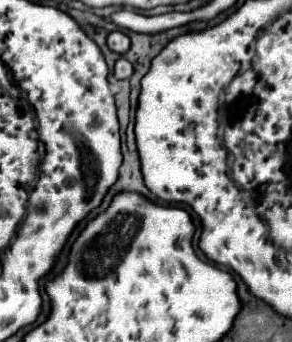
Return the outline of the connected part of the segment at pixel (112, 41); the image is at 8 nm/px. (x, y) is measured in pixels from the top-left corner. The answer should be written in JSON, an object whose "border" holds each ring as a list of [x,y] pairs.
{"border":[[[113,31],[113,33],[109,35],[109,39],[107,39],[107,45],[109,45],[111,51],[115,51],[115,53],[119,53],[119,55],[125,55],[125,53],[129,51],[129,47],[131,47],[131,41],[129,41],[129,37],[127,37],[125,33]]]}

